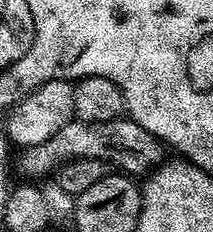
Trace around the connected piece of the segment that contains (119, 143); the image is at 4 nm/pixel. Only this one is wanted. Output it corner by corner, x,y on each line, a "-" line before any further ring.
74,118
67,126
63,126
63,130
47,138
47,142
39,142
39,146
31,146
20,153
21,172
25,175
22,177
35,178
31,176
56,173
72,160
101,159
117,168
121,167
118,169
122,173
145,174
162,161
161,148
163,149
162,141
156,140
150,132
143,130
143,126
139,126
131,119
122,118
102,124
86,124
84,120

